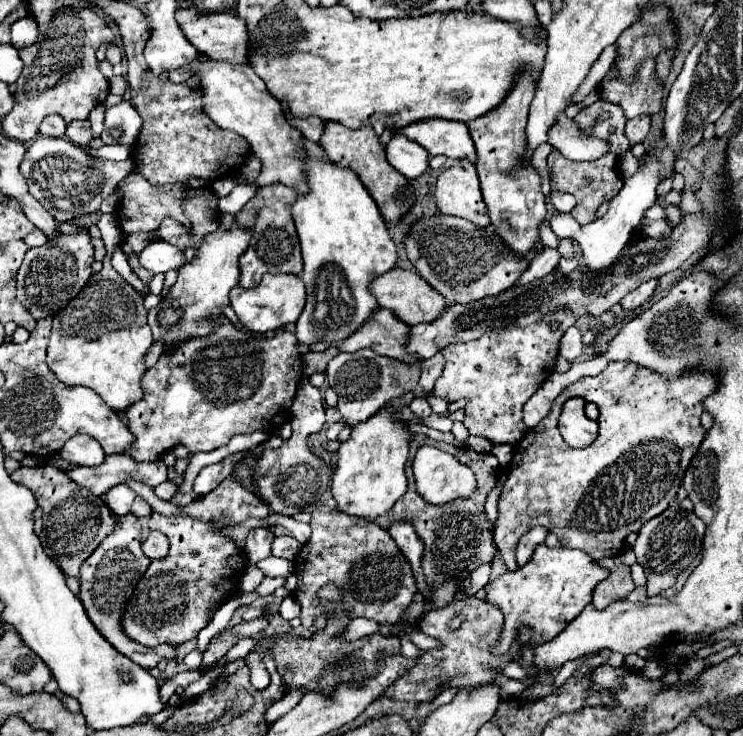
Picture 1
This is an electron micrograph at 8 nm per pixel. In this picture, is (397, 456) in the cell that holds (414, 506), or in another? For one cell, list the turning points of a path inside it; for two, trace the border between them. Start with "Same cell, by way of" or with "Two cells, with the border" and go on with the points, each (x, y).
Two cells, with the border (368, 520), (385, 515), (393, 508), (397, 500), (400, 500), (407, 493), (408, 480), (405, 468), (410, 458), (410, 441), (413, 434)

